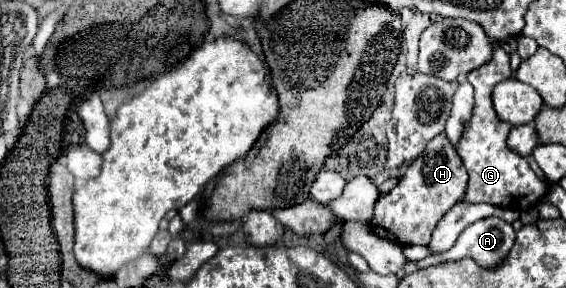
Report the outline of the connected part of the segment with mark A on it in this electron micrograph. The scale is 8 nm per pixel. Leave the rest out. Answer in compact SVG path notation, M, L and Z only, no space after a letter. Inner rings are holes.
M485 217L469 225L447 253L430 255L416 264L418 268L424 269L443 261L473 257L481 267L495 267L503 261L503 257L507 257L513 243L515 229L507 221L499 217Z

